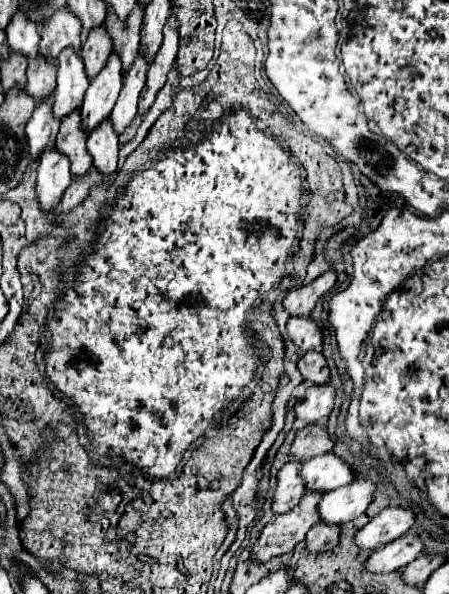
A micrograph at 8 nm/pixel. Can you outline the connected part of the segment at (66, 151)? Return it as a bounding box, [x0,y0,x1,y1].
[57,111,91,177]

